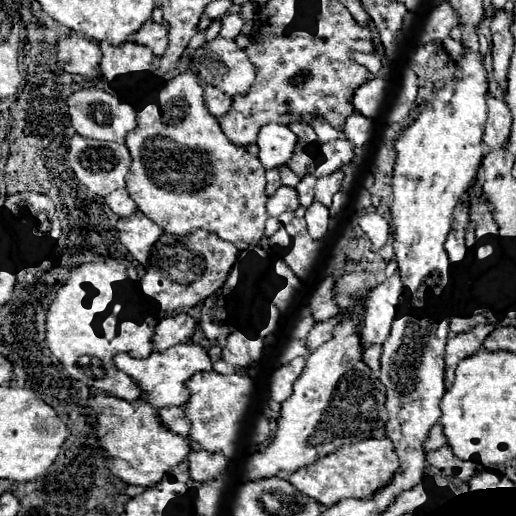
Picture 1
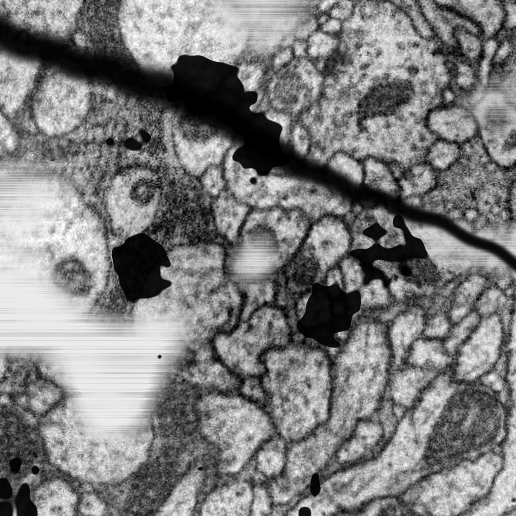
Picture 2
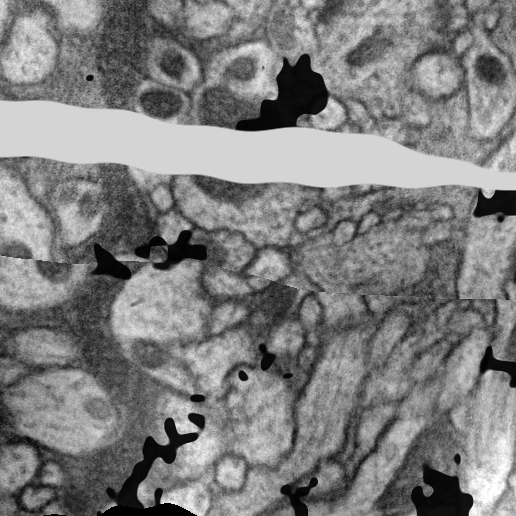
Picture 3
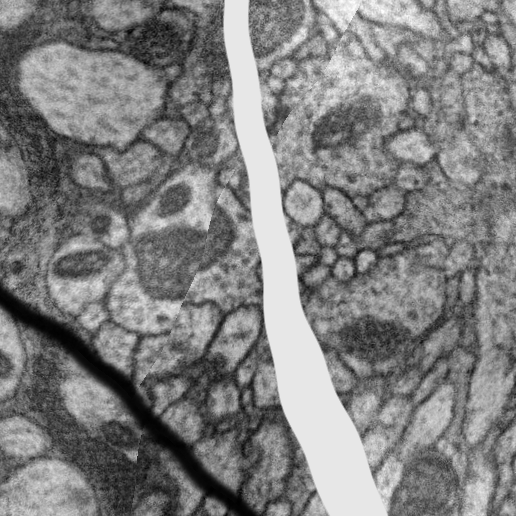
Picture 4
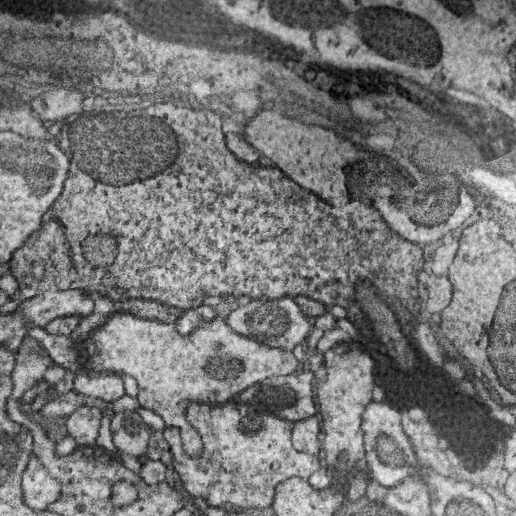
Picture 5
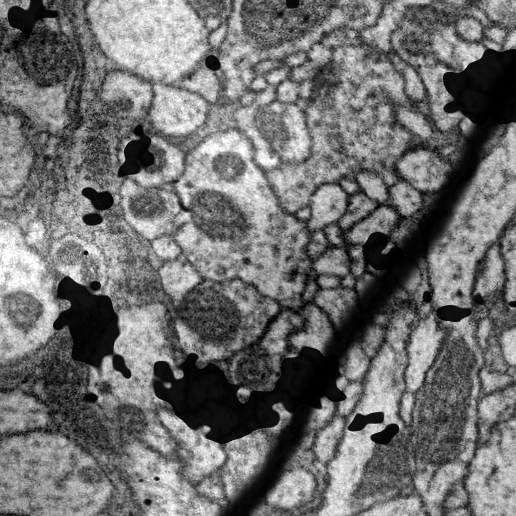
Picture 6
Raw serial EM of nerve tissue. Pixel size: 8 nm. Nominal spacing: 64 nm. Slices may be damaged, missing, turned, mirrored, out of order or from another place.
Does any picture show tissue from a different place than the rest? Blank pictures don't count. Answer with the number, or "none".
5

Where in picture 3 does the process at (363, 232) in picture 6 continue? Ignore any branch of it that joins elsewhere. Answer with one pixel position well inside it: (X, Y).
(393, 132)

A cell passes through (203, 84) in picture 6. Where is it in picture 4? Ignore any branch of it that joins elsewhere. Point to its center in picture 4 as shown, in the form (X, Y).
(170, 134)

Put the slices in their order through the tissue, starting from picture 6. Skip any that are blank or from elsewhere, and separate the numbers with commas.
6, 1, 3, 2, 4

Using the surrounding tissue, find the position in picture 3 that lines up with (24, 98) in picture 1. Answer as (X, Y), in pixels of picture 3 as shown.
(98, 34)

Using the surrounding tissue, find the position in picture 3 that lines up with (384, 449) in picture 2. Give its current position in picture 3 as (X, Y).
(343, 488)

